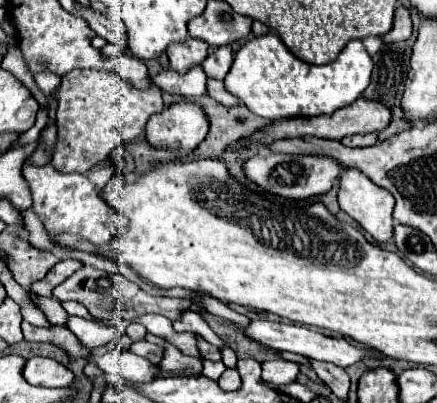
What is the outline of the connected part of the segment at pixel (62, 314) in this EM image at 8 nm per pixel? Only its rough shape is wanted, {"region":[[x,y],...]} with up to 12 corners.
{"region":[[38,298],[46,318],[66,326],[68,312],[56,298]]}

